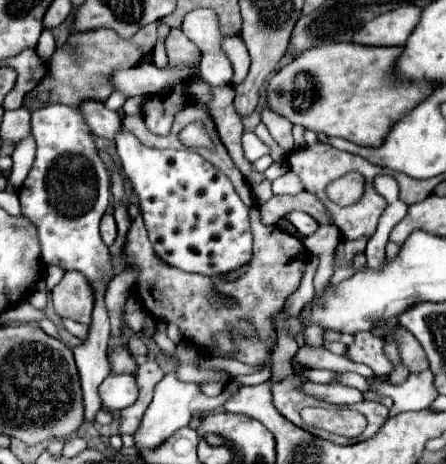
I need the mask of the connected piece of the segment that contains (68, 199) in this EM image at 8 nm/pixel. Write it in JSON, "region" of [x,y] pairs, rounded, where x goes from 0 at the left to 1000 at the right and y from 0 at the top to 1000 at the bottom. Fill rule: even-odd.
{"region":[[[105,224],[70,246],[70,272],[83,328],[65,379],[38,409],[47,461],[83,487],[96,569],[123,569],[141,582],[182,586],[200,603],[200,612],[209,612],[213,629],[213,664],[200,720],[177,746],[164,750],[186,832],[191,901],[209,905],[209,897],[226,884],[217,836],[244,810],[240,754],[249,698],[235,664],[235,625],[253,599],[253,569],[244,534],[222,509],[222,474],[235,461],[249,427],[244,371],[235,362],[235,349],[222,341],[209,289],[191,267],[177,233],[150,224]]]}

